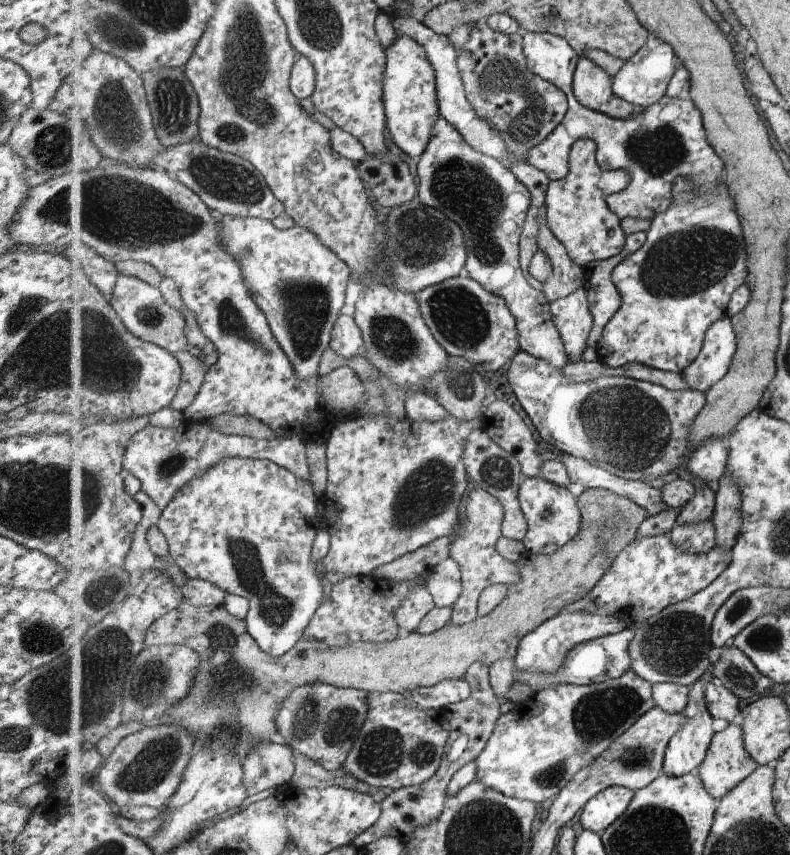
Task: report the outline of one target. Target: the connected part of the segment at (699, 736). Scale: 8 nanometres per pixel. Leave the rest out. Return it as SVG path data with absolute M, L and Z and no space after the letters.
M711 676L707 680L699 679L695 684L690 686L690 697L688 705L685 707L683 714L686 716L686 722L679 729L679 732L671 739L670 746L666 750L664 759L664 774L670 777L684 777L689 773L699 770L714 740L713 722L714 716L708 707L706 697L706 686L710 683Z

